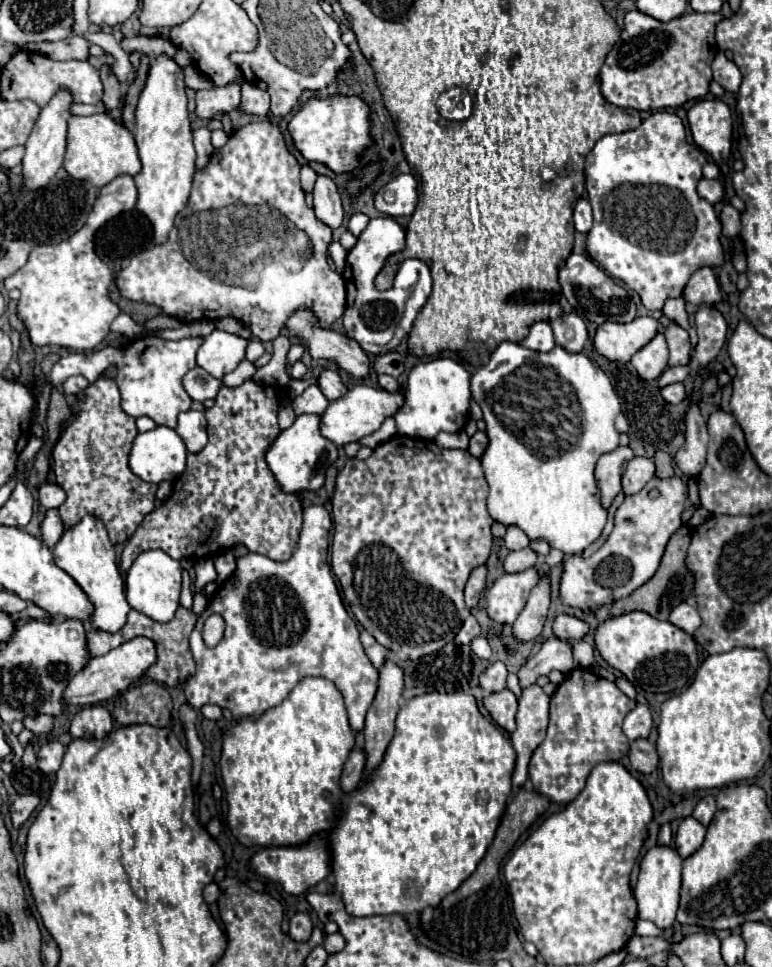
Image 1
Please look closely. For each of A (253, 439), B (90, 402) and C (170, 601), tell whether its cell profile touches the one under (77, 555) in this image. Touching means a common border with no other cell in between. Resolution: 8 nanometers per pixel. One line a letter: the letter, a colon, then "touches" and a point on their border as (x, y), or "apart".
A: touches (119, 567)
B: touches (100, 521)
C: touches (125, 591)

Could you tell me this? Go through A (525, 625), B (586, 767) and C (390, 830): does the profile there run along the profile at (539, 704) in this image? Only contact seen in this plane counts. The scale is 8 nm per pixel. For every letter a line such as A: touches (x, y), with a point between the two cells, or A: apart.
A: apart
B: touches (528, 766)
C: touches (514, 763)

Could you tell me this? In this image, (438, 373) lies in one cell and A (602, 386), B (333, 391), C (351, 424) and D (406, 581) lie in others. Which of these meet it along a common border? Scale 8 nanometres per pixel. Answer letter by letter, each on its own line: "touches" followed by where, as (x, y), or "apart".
A: touches (470, 386)
B: apart
C: touches (402, 406)
D: touches (415, 436)

